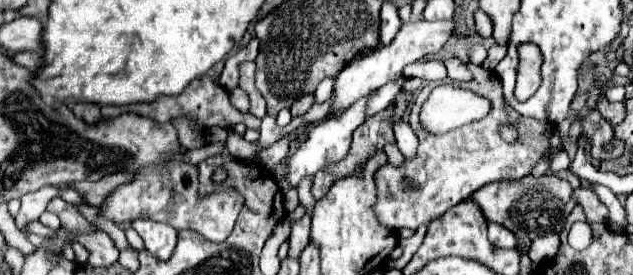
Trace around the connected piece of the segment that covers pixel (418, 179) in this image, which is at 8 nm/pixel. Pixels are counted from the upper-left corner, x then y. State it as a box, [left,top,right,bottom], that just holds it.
[374,64,556,229]

